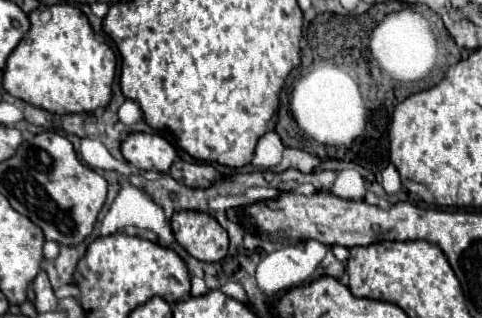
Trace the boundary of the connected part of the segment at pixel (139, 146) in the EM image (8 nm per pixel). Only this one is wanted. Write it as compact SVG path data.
M131 133L121 145L127 163L139 171L167 173L177 159L175 147L157 133Z

